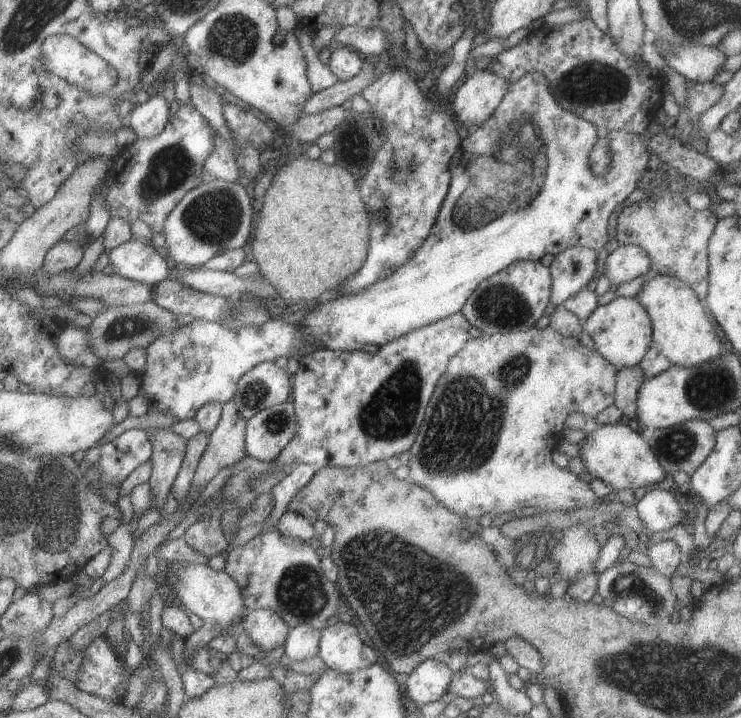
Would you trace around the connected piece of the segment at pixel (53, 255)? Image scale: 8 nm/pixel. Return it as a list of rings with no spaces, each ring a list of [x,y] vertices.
[[[63,239],[48,253],[45,268],[48,268],[50,274],[73,271],[82,264],[85,251],[86,248],[80,246],[78,242]]]

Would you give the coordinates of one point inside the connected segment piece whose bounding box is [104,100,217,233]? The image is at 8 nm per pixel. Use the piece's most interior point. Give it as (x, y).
(163, 170)

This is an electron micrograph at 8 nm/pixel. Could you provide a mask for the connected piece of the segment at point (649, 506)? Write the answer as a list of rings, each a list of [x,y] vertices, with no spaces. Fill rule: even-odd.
[[[659,488],[647,492],[636,506],[649,535],[681,524],[685,511],[692,515],[683,498],[675,492]]]

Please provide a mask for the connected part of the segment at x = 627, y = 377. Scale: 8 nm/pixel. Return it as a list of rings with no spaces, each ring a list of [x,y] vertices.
[[[639,365],[618,369],[614,392],[615,405],[630,418],[637,414],[638,392],[646,379],[644,370]]]

